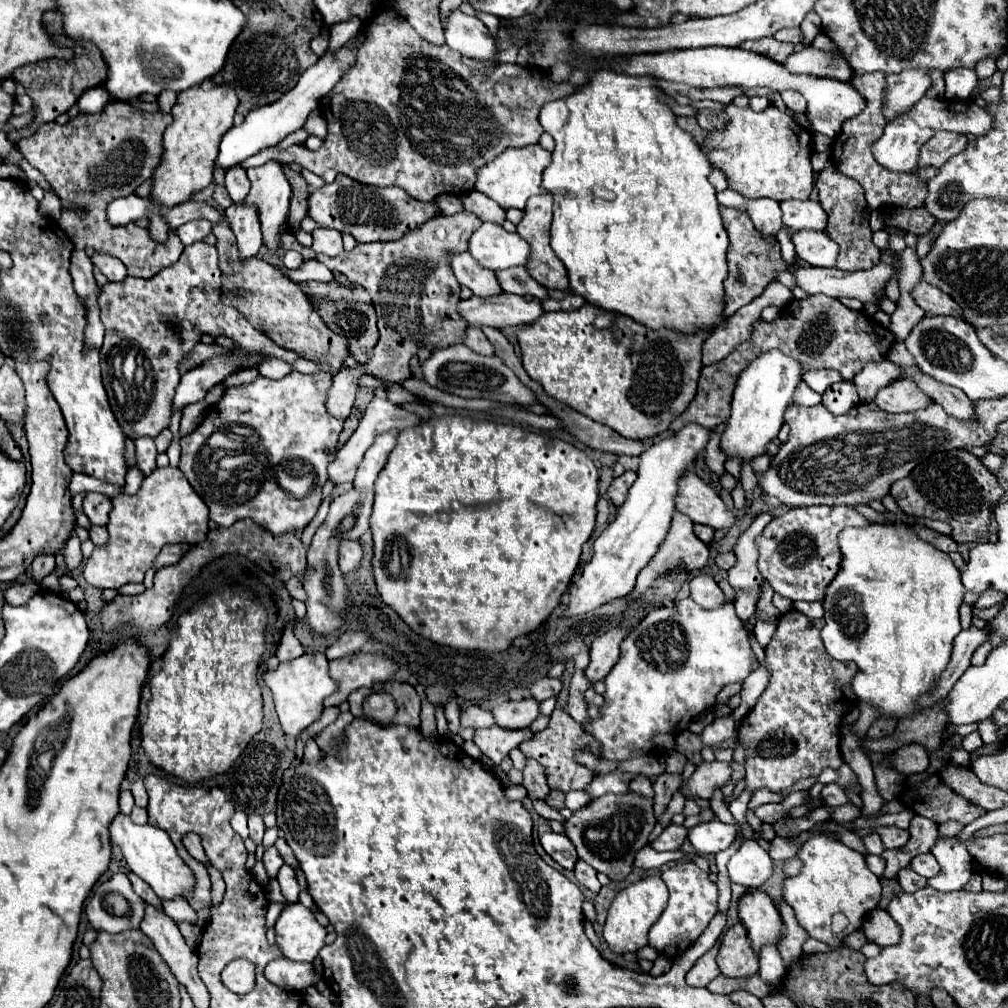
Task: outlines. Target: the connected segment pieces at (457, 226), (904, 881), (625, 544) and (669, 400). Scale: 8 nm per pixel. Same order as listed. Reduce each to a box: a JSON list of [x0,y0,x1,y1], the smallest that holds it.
[[316,212,480,420],[898,868,926,894],[564,424,708,616],[518,304,708,440]]

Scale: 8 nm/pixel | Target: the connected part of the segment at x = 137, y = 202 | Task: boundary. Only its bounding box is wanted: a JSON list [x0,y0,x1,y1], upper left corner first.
[108,194,150,226]

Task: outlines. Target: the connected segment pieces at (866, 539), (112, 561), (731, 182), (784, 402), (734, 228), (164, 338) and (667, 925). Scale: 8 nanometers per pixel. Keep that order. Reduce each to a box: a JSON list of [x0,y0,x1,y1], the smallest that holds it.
[[820,522,964,718],[86,468,208,588],[676,104,812,202],[720,350,802,460],[720,206,788,316],[98,242,302,440],[648,862,718,960]]

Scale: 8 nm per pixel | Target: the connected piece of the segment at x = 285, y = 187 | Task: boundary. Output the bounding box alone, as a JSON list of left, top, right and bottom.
[242,162,290,254]

